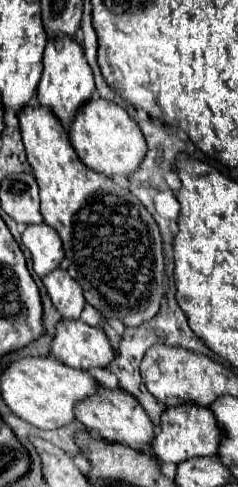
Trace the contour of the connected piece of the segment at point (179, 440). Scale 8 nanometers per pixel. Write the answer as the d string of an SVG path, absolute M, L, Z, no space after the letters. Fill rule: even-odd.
M178 404L162 412L160 432L152 440L152 450L162 462L180 464L182 460L190 460L196 456L216 456L218 444L220 444L220 428L218 422L214 420L212 410L198 404Z

